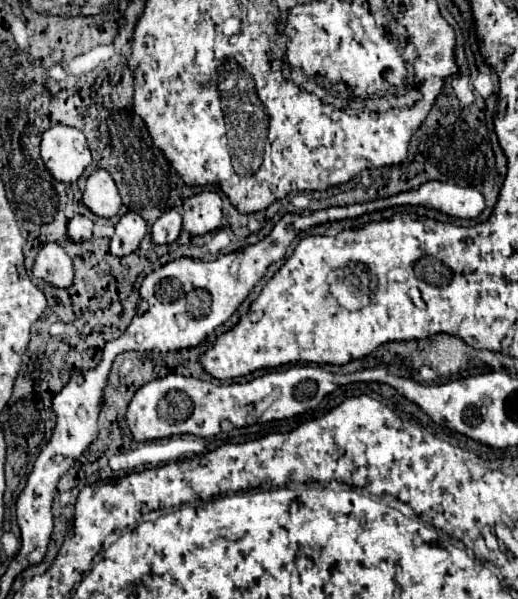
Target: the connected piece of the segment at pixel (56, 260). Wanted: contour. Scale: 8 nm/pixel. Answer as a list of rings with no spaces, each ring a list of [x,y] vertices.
[[[47,243],[41,247],[35,265],[33,277],[43,279],[55,287],[67,289],[73,285],[73,263],[71,257],[63,251],[59,243]]]

